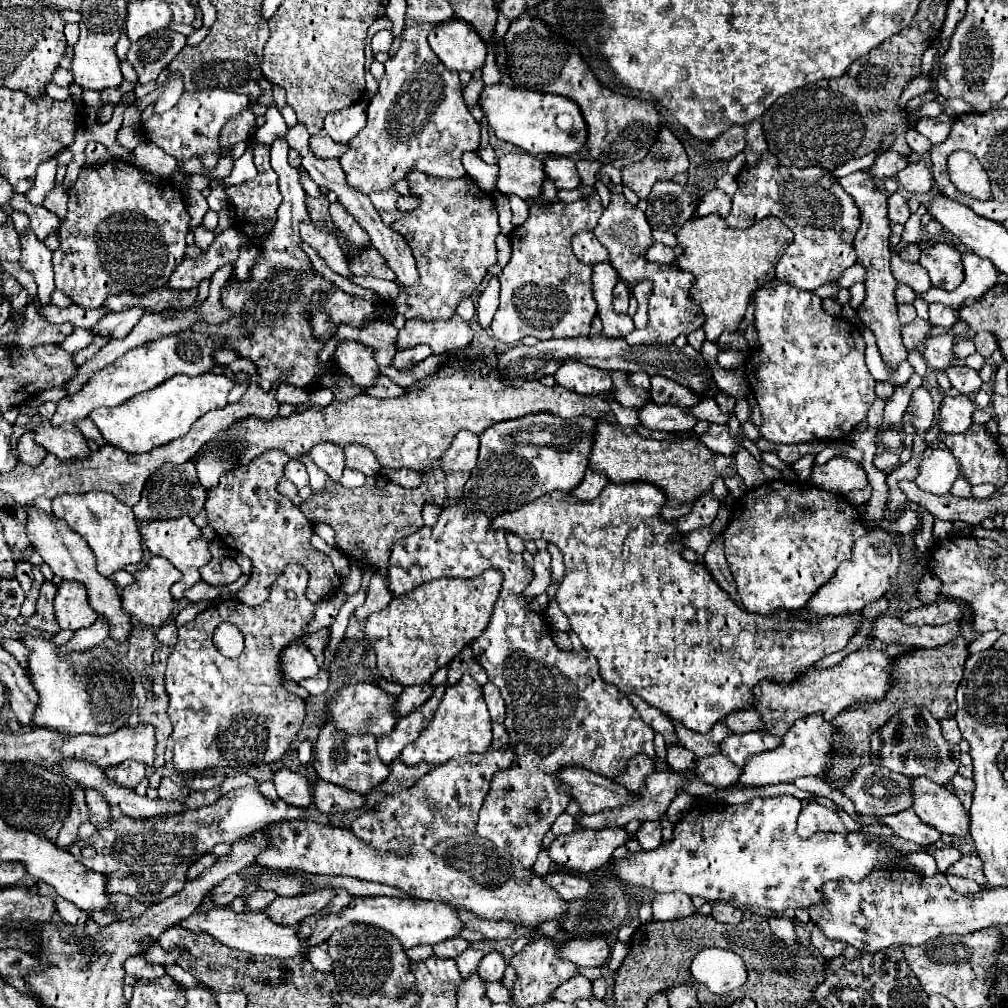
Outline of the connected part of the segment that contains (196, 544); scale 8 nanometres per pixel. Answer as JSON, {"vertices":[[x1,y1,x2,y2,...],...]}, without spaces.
{"vertices":[[180,516,180,518,172,518,172,520,160,520,160,522,138,522,138,530,148,546,148,550,154,556,162,556,166,560,170,560,174,564,176,570,182,572,182,578,172,586,172,596,174,598,182,598,184,590,188,590,190,586,194,586,196,582,200,582,200,566,204,566,206,562,210,562,210,550,208,550,208,542,202,536,202,530,192,522,190,516]]}

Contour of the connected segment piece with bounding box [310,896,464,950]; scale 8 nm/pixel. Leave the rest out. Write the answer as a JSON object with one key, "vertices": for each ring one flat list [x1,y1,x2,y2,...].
{"vertices":[[356,896,348,908,336,912,336,914,326,914,324,918,318,920,318,926,314,930,312,946,318,946,324,942,336,928,342,928,346,924,370,924,378,926,390,934,394,934,404,950,416,946,416,944,438,944,446,938,454,938,460,934,464,928,464,922,458,916,458,908,440,902,440,900,414,900,414,898,390,898,390,896]]}

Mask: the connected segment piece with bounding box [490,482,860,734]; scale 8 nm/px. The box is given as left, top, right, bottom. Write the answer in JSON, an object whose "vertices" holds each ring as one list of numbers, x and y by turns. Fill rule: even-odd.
{"vertices":[[610,482,592,502,580,502,572,494,552,492,528,506,520,506,520,510,492,518,490,526,512,532,522,540,542,538,562,550,566,572,556,592,556,602,568,616,582,646,596,656,604,682,614,684,624,694,640,696,688,730,706,734,728,714,748,710,754,702,752,690,760,680,792,684,818,660,840,652,850,636,854,636,854,626,860,618,856,614,850,618,824,616,818,624,810,624,800,618,788,618,784,610,762,616,738,608,706,568,682,558,682,534,678,534,676,522,660,520,664,502,664,492,654,484],[674,534,678,534,678,540,672,540]]}

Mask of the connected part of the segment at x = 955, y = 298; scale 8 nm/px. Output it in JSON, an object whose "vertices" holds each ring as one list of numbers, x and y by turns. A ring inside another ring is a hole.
{"vertices":[[966,252,962,256,964,262,964,282,960,288,946,292,940,288,928,290,928,294,920,294,918,298,927,304,940,302,944,306,960,306,966,298,972,296,984,296,994,284,996,284,996,268,992,266,992,260,980,258,978,254]]}

